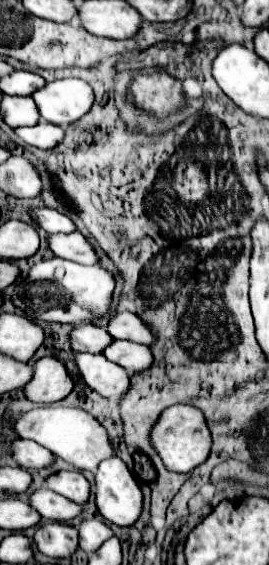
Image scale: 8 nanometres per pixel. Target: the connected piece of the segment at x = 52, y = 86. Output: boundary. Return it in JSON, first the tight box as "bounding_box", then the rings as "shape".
{"bounding_box":[32,79,94,127],"shape":[[[82,79],[52,81],[32,97],[40,109],[40,115],[60,127],[76,123],[94,105],[94,91]]]}

